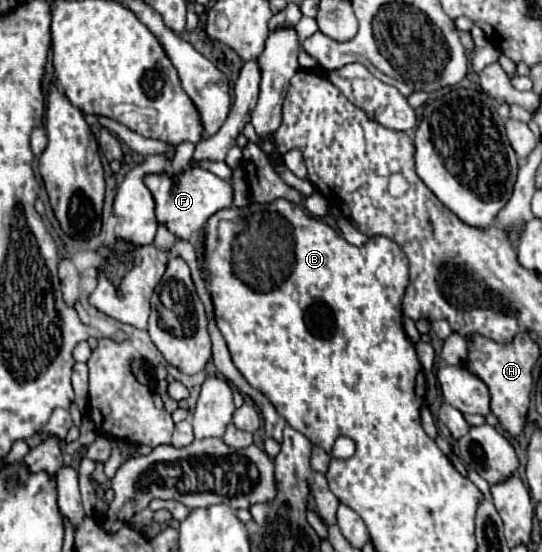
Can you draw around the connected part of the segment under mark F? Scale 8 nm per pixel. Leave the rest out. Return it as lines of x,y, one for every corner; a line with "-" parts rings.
188,167
180,171
178,177
172,177
170,173
158,173
158,175
146,175
144,177
146,187
150,189
154,201
156,201
156,219
160,225
166,225
168,231
172,231
178,239
190,241
194,233
198,233
210,215
216,211
232,205
232,185
216,177
214,173
202,169
202,167

